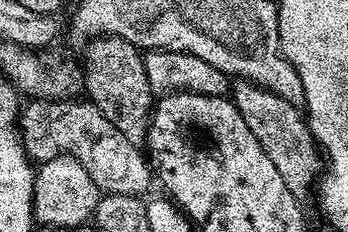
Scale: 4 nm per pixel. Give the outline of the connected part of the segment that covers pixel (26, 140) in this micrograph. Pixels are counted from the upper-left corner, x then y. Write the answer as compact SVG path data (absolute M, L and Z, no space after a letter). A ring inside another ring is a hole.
M33 99L19 113L21 141L30 161L40 163L62 155L74 157L91 175L98 190L105 193L144 194L151 181L151 165L146 154L123 136L123 131L88 99L47 101Z

